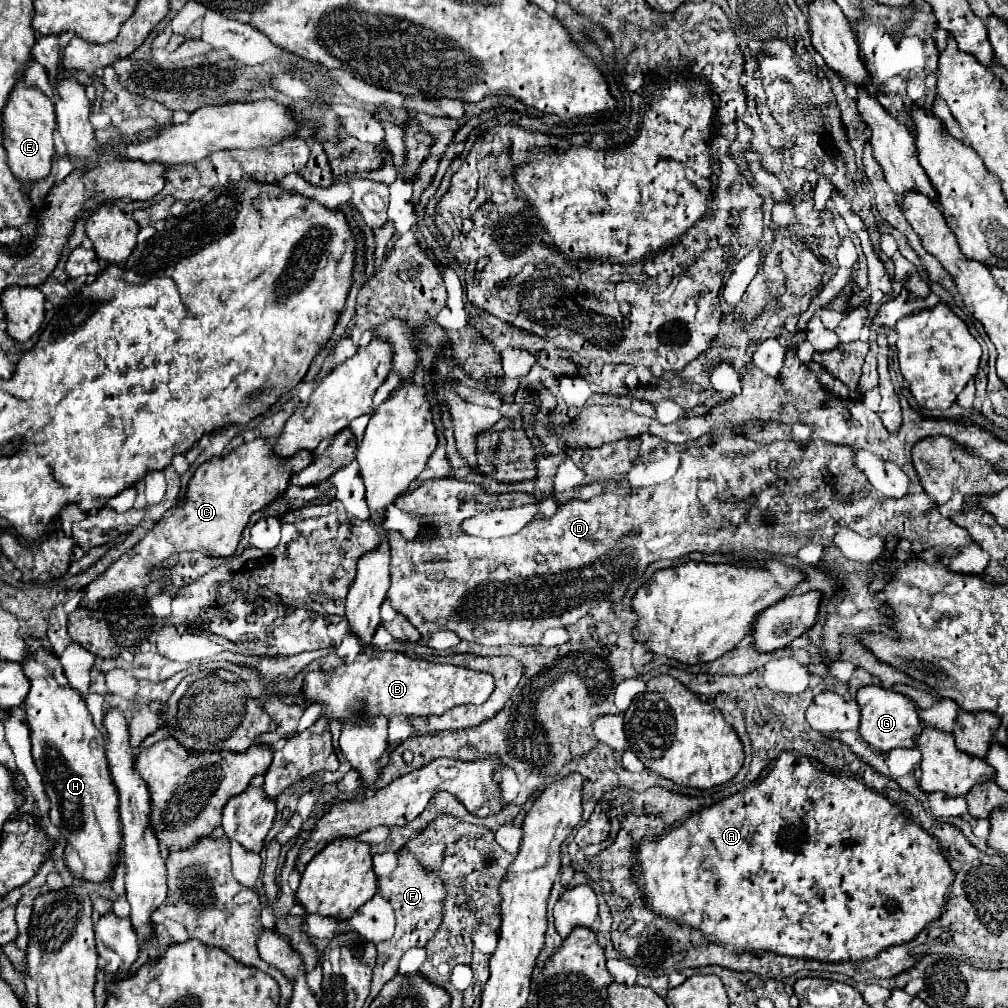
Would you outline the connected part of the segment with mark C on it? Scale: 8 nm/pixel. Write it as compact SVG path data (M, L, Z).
M254 439L236 447L226 457L212 457L204 461L192 475L184 499L176 507L168 509L164 517L146 531L144 538L130 553L116 559L102 575L82 587L80 607L98 609L106 595L118 591L132 591L136 587L148 587L152 581L152 569L172 555L186 551L206 551L210 557L230 557L242 539L242 531L250 521L250 515L270 505L280 491L288 487L290 475L308 467L312 461L310 451L300 451L292 457L278 457L272 453L272 443L266 439Z

